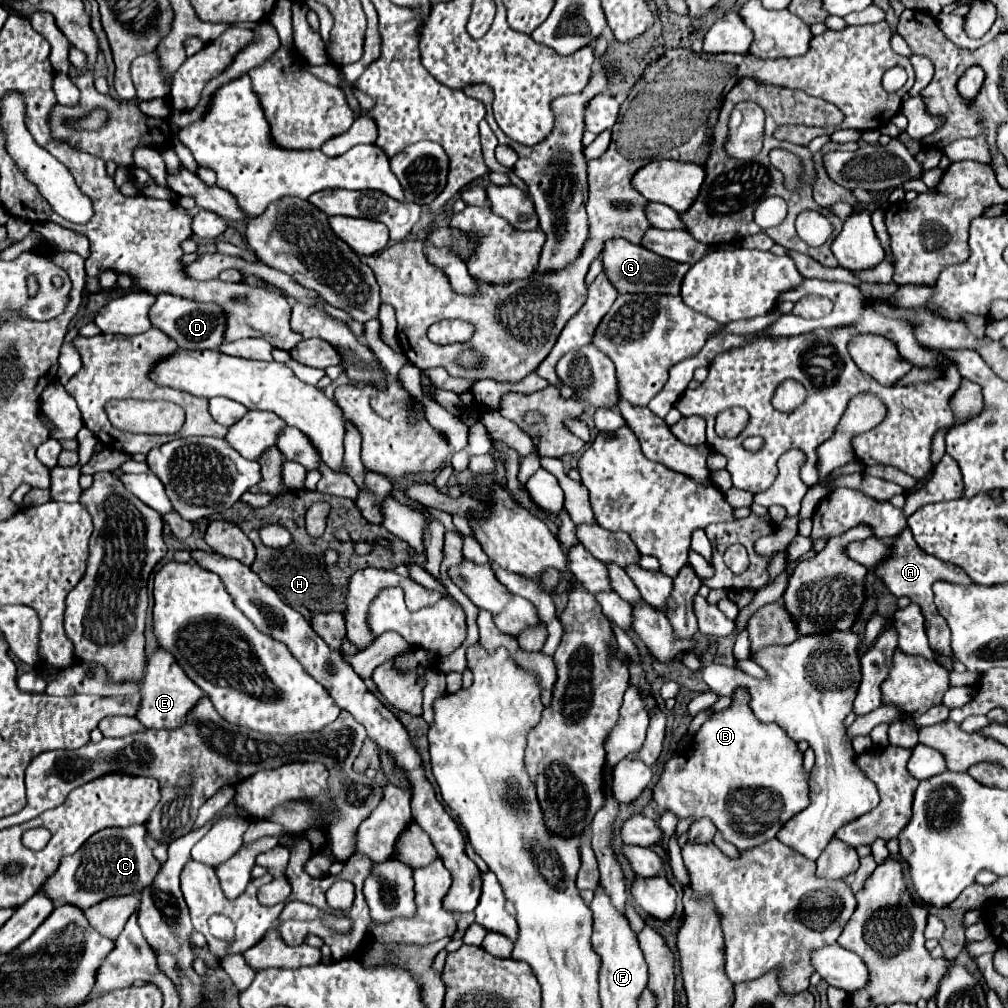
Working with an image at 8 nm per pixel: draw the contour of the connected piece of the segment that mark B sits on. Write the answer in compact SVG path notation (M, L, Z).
M745 688L735 690L731 700L733 702L729 708L713 714L699 728L689 748L665 762L659 782L653 786L653 804L659 816L669 810L679 820L691 818L693 822L697 822L701 818L709 818L727 842L731 842L739 850L749 850L761 842L775 838L779 828L809 804L809 786L807 774L801 766L803 754L787 736L787 732L781 730L781 726L775 722L765 724L755 718L749 706L749 692Z

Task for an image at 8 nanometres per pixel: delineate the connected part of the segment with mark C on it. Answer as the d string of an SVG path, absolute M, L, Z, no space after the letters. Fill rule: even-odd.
M135 824L113 834L109 840L109 828L93 834L81 850L61 860L61 866L43 886L43 892L53 898L53 902L67 902L81 906L83 910L101 902L103 898L117 894L139 894L145 884L149 884L157 870L159 862L151 854L151 848L145 842L145 826Z

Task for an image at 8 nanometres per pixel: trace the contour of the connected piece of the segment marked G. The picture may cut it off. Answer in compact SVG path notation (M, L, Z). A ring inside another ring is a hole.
M621 238L609 240L605 244L603 266L605 266L605 272L609 274L609 280L621 294L645 292L645 294L675 294L675 296L679 294L679 286L681 286L685 272L689 272L689 268L691 268L691 264L677 264L673 260L667 260L663 256L657 256L657 254L645 250L639 244L625 242Z

